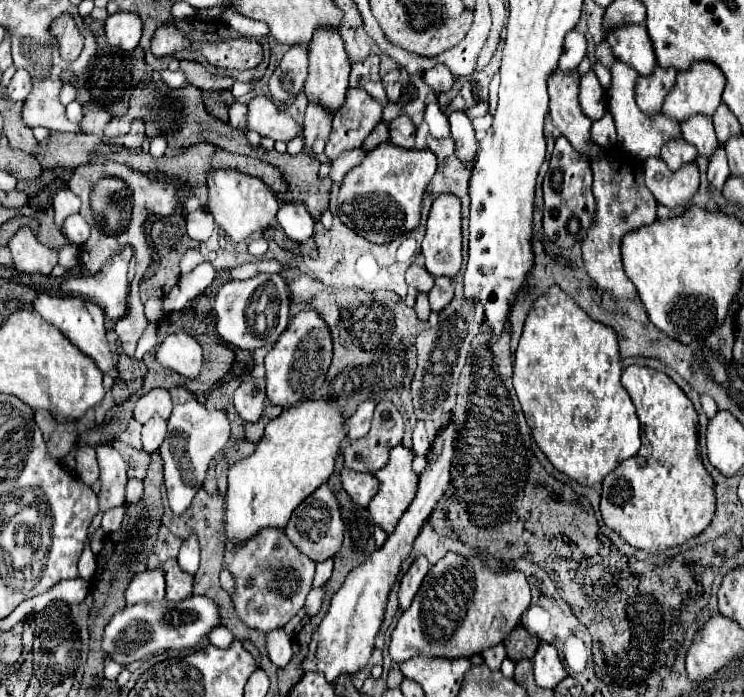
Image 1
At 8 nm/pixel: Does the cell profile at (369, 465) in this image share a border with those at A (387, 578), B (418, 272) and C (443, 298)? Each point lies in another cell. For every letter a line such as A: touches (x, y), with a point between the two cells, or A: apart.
A: apart
B: apart
C: apart

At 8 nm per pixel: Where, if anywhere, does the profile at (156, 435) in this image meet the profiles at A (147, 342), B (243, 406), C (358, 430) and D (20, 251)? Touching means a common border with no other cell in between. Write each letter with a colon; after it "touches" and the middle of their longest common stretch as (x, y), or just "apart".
A: apart
B: apart
C: apart
D: apart

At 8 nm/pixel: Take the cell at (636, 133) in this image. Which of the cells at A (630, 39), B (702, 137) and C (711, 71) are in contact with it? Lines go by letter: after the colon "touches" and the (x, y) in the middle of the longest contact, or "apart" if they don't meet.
A: touches (629, 65)
B: touches (681, 131)
C: touches (670, 118)

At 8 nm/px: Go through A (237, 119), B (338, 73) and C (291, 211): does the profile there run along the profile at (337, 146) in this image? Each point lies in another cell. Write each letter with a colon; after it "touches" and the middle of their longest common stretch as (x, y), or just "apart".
A: apart
B: touches (343, 101)
C: apart

